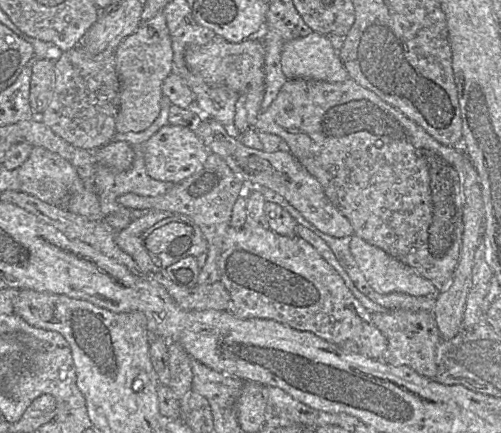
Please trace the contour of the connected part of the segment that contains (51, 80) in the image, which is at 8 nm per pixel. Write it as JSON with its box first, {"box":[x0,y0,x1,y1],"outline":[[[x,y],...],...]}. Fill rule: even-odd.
{"box":[30,59,55,114],"outline":[[[37,59],[32,65],[30,105],[36,114],[42,114],[52,99],[55,89],[55,62]]]}

